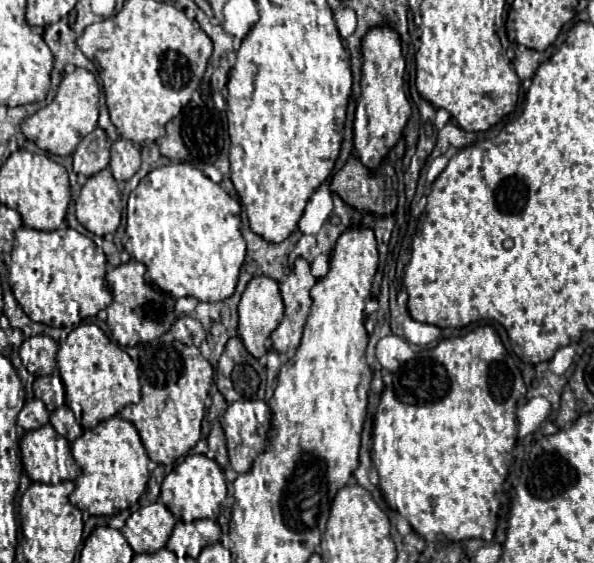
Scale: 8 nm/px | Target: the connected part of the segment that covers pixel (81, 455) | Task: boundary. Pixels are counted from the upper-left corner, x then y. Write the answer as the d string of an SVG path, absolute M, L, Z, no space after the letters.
M119 416L99 422L95 428L85 430L79 440L71 444L72 455L81 466L81 476L75 482L71 504L79 510L87 510L93 516L113 516L125 508L131 508L147 490L149 456L143 448L137 428Z

